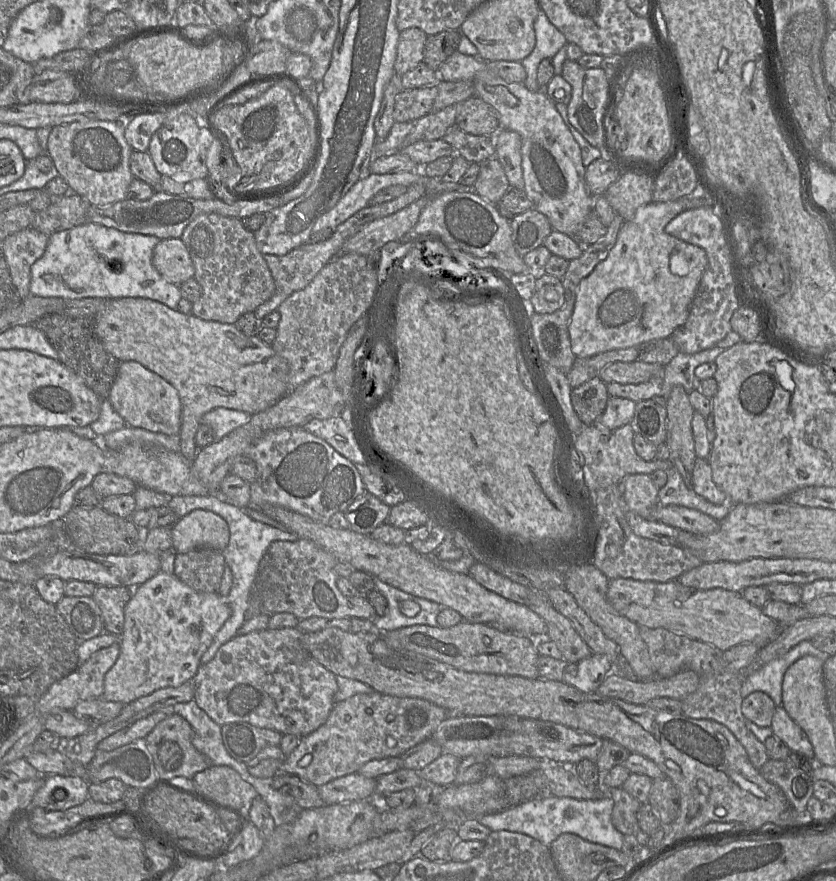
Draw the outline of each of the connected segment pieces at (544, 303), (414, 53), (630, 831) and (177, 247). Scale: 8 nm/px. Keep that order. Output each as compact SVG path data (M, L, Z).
M549 274L537 275L530 301L534 310L539 314L548 314L559 310L565 303L562 279Z
M417 27L400 31L394 71L402 76L423 61L428 35Z
M622 787L609 789L609 797L614 801L611 821L623 835L635 835L640 830L637 811L641 803Z
M181 238L161 239L153 250L152 263L167 281L178 286L195 274L195 266Z

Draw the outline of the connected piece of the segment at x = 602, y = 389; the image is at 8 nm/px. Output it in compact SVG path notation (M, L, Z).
M599 377L572 389L571 402L580 420L586 426L594 424L604 412L609 399L607 384Z

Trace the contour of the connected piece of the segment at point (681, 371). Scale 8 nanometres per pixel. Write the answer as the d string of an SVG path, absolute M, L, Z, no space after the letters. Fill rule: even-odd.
M713 347L695 354L678 353L664 368L664 380L661 396L668 399L674 386L682 386L690 395L697 391L700 381L696 378L695 369L705 363L715 362L725 349Z

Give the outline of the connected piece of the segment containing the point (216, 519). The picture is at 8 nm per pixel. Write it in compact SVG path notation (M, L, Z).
M197 509L177 520L172 526L172 549L187 553L197 548L222 552L229 543L227 522L209 510Z

